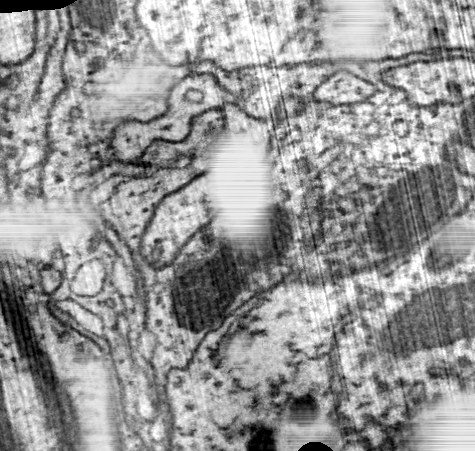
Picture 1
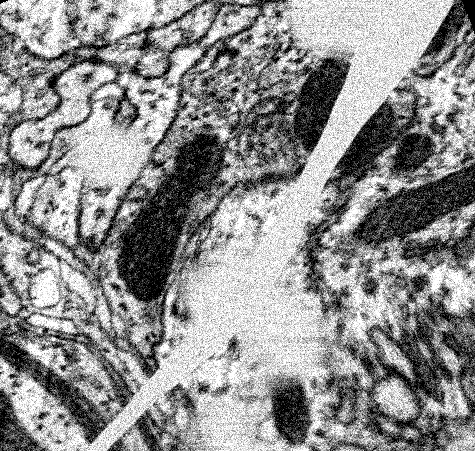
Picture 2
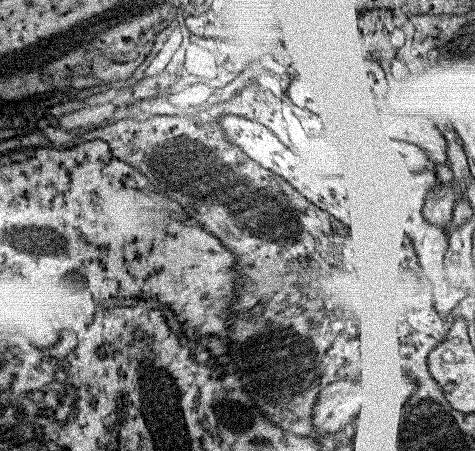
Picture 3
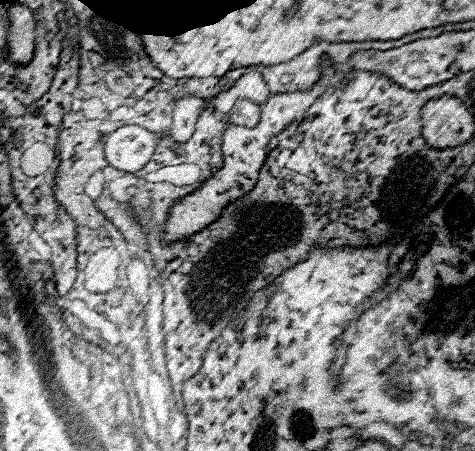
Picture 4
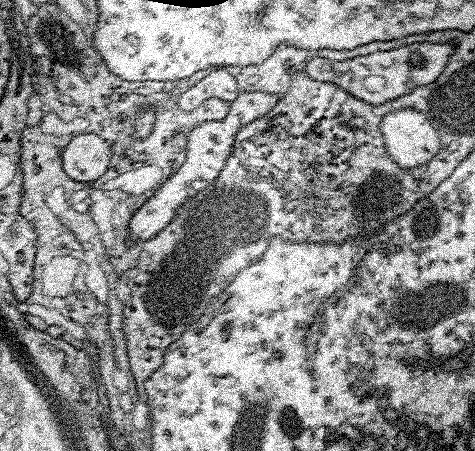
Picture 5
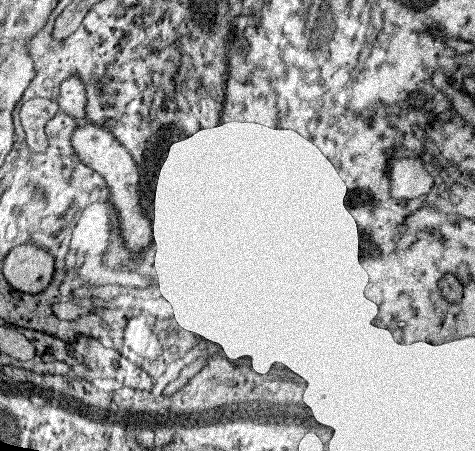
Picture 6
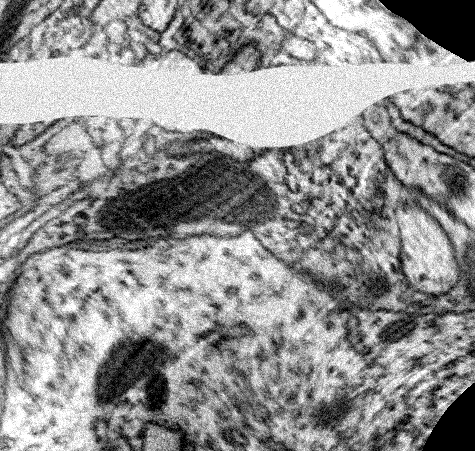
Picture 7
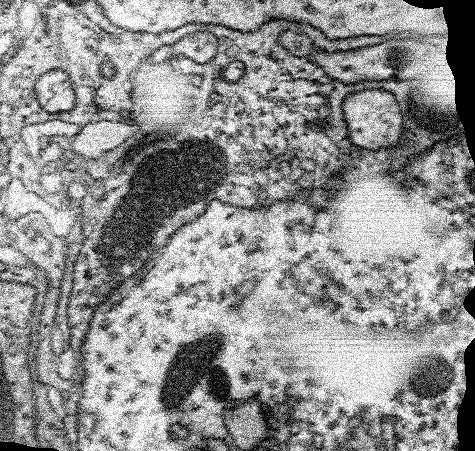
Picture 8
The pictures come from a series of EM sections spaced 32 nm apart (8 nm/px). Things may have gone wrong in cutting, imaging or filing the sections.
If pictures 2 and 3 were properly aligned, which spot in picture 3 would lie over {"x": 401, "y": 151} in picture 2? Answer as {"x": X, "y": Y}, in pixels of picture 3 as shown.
{"x": 231, "y": 401}

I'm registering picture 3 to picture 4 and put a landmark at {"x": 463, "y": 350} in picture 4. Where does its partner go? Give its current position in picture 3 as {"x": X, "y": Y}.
{"x": 131, "y": 406}

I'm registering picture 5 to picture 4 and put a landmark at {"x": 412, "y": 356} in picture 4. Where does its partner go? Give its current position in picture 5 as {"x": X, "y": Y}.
{"x": 370, "y": 356}

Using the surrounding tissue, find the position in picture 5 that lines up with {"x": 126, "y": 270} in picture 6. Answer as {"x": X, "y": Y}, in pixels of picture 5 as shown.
{"x": 116, "y": 231}

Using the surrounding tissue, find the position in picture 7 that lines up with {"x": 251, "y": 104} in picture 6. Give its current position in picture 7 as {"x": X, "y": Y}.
{"x": 280, "y": 305}

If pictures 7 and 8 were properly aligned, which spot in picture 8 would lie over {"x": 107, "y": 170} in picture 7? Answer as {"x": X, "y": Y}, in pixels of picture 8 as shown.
{"x": 70, "y": 219}

